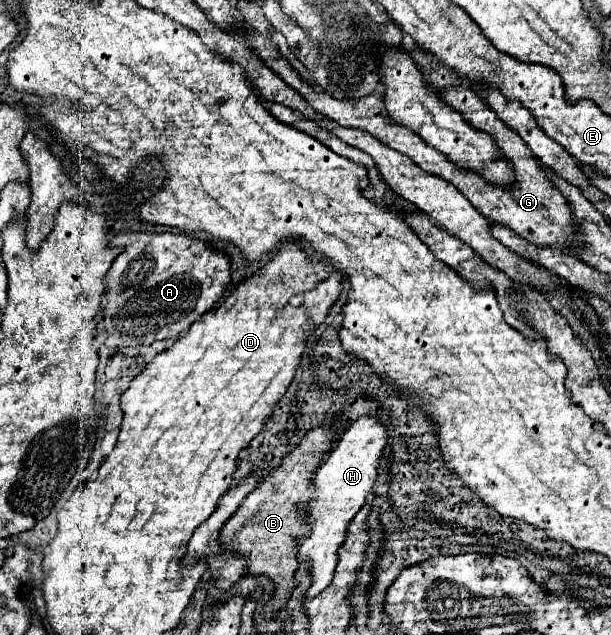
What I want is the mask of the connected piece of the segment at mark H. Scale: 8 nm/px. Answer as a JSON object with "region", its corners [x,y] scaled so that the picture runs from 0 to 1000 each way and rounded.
{"region":[[[597,652],[597,655],[584,658],[571,671],[571,677],[565,677],[565,683],[558,687],[555,699],[538,715],[535,728],[519,740],[519,746],[516,746],[519,769],[512,772],[519,778],[519,787],[506,791],[506,819],[509,819],[512,831],[509,831],[509,841],[489,847],[489,863],[486,863],[489,885],[506,885],[509,888],[509,926],[506,926],[499,945],[509,945],[512,939],[519,939],[542,917],[548,891],[552,891],[552,863],[558,863],[558,857],[565,854],[565,844],[568,844],[568,835],[571,835],[571,822],[588,806],[588,800],[597,794],[597,784],[604,781],[604,775],[607,775],[607,769],[610,769],[610,762],[617,756],[617,734],[620,734],[620,724],[627,718],[627,706],[633,702],[633,690],[637,690],[637,683],[624,671],[620,658]]]}

